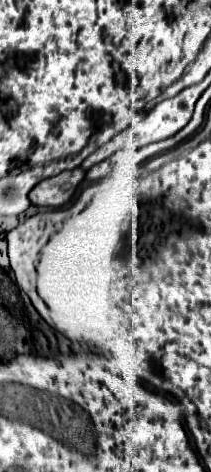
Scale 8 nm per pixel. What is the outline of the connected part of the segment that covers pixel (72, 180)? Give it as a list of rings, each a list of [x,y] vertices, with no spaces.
[[[75,167],[71,171],[63,171],[51,179],[43,179],[43,183],[37,183],[31,193],[29,201],[39,207],[61,207],[71,199],[77,185],[83,181],[85,171],[81,167]]]

